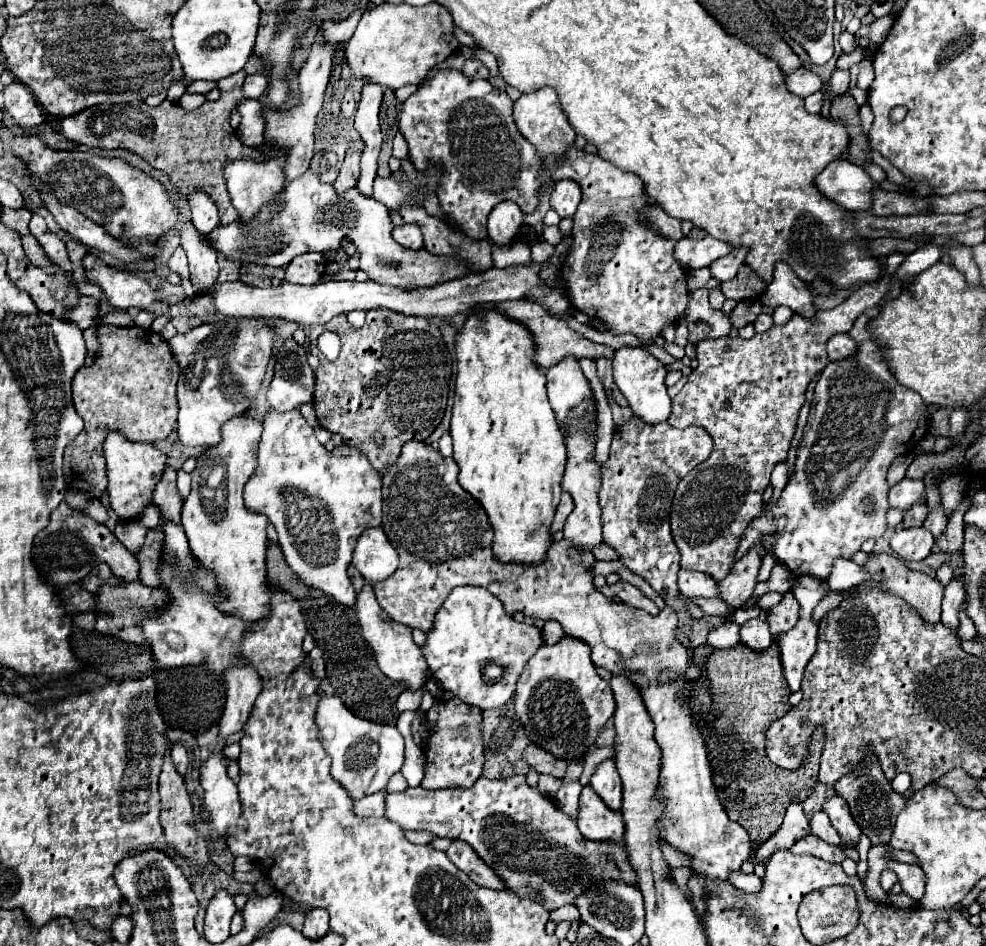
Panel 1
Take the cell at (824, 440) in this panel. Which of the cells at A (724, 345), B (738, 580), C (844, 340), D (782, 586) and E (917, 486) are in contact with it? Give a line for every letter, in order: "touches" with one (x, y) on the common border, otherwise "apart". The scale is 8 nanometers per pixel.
A: touches (744, 533)
B: touches (749, 551)
C: touches (846, 358)
D: touches (787, 568)
E: touches (888, 496)

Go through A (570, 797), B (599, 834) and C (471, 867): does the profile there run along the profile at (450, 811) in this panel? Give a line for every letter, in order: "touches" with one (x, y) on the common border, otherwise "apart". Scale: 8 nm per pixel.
A: touches (562, 811)
B: touches (594, 840)
C: touches (483, 861)

